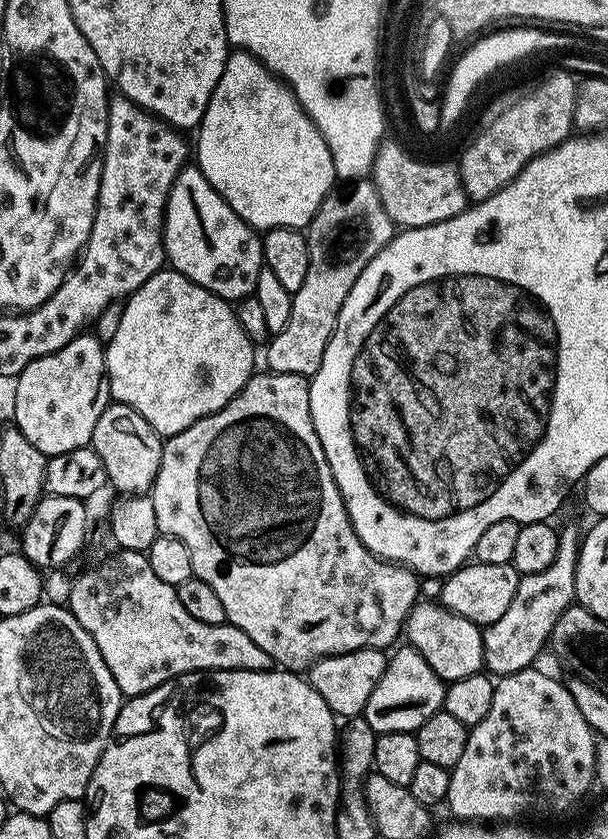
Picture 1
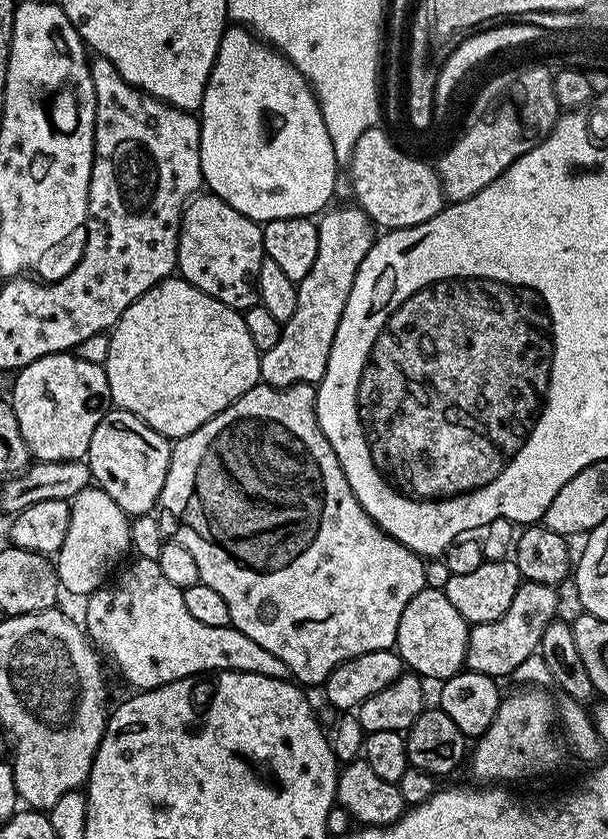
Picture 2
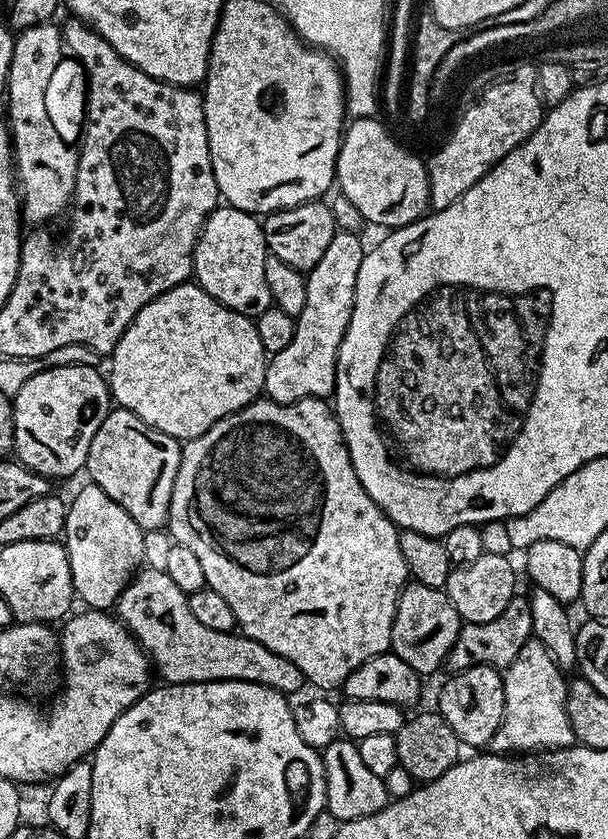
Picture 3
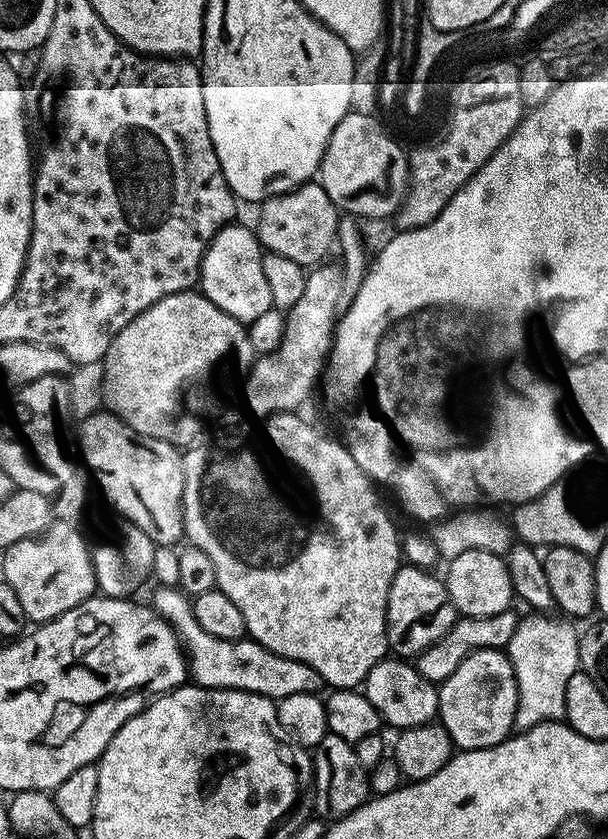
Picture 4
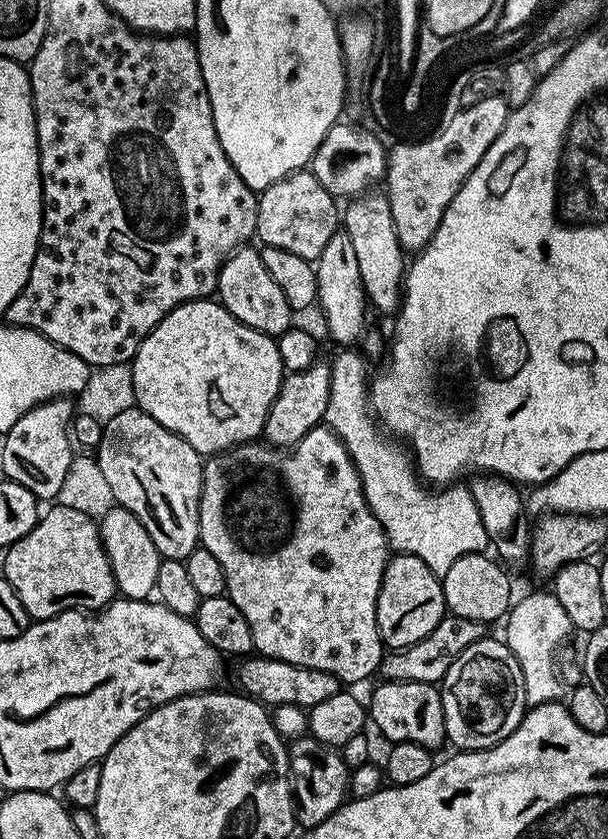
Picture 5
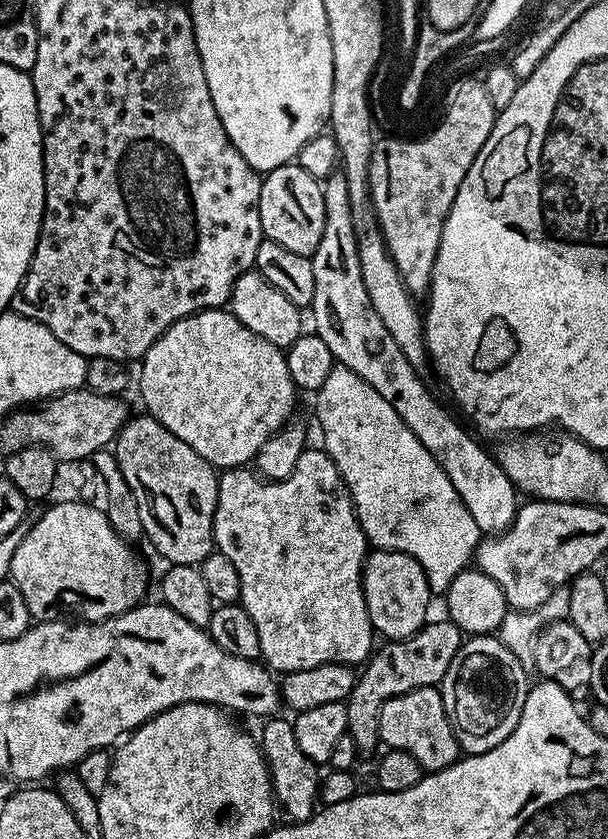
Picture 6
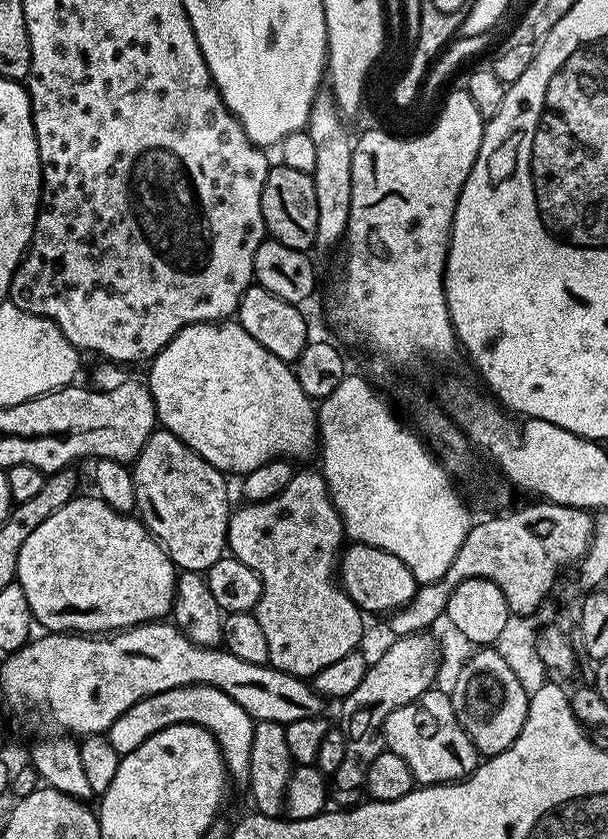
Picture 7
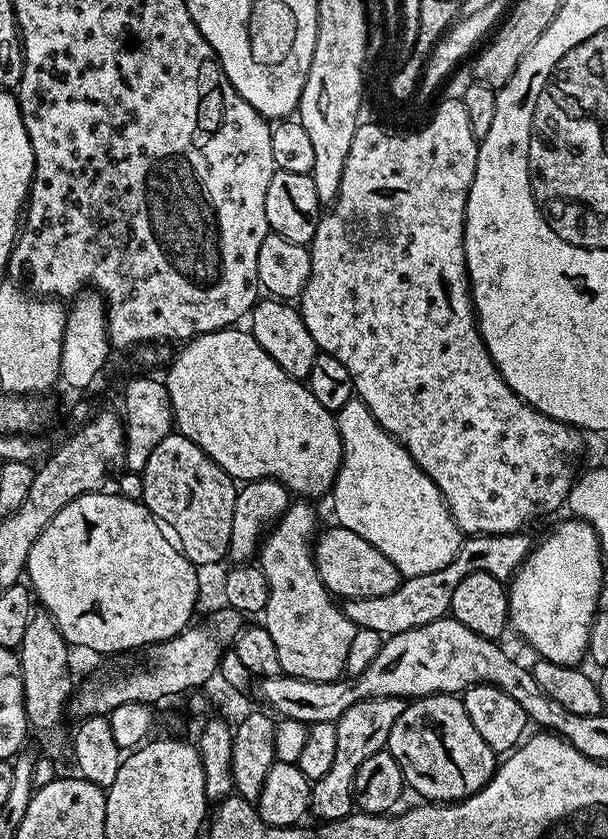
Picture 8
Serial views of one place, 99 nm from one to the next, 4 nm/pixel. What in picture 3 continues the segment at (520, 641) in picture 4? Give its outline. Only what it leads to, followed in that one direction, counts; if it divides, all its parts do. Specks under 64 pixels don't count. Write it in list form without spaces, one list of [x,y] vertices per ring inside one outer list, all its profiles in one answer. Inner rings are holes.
[[[535,638],[530,639],[518,650],[518,656],[510,666],[503,669],[504,678],[504,720],[498,726],[490,745],[496,754],[530,754],[535,750],[551,750],[553,748],[571,748],[577,743],[570,718],[567,716],[567,692],[569,681],[565,673],[550,658],[546,646]]]

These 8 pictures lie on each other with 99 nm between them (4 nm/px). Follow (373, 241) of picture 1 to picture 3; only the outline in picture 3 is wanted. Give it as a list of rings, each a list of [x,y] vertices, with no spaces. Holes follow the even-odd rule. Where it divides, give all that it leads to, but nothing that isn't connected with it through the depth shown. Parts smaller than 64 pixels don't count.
[[[338,230],[334,238],[330,238],[330,246],[326,246],[318,266],[314,266],[306,274],[306,306],[302,306],[302,314],[295,317],[296,329],[290,338],[290,346],[271,353],[264,370],[263,395],[267,399],[279,404],[289,404],[311,396],[328,398],[335,393],[336,359],[342,338],[350,326],[350,314],[356,297],[358,266],[362,266],[365,251],[366,244],[363,244],[354,233]]]

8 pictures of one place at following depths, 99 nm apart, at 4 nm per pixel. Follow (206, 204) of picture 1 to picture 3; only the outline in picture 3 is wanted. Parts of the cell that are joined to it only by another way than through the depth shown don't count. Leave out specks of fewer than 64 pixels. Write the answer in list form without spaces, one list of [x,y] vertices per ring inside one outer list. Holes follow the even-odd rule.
[[[217,206],[206,218],[192,254],[195,283],[222,306],[255,318],[273,307],[270,286],[266,286],[266,258],[269,255],[264,225],[253,213]]]

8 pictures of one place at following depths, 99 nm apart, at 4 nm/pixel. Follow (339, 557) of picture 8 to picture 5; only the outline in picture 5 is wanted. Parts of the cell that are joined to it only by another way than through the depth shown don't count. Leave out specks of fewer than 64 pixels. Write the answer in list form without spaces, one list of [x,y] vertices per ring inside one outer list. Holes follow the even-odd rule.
[[[393,555],[384,567],[384,577],[376,603],[378,630],[385,649],[399,650],[414,646],[414,642],[422,642],[422,638],[426,638],[426,634],[430,634],[434,626],[444,620],[445,615],[444,585],[441,577],[435,576],[430,566],[422,562],[422,558]]]

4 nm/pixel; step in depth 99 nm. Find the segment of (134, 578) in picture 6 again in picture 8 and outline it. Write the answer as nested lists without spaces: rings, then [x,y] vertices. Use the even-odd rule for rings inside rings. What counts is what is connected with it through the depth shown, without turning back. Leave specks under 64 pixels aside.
[[[108,491],[82,494],[54,514],[46,530],[38,534],[38,542],[30,546],[27,583],[39,607],[52,617],[62,638],[73,649],[128,652],[131,648],[144,648],[147,644],[163,644],[193,623],[196,599],[200,596],[197,565],[184,557],[143,502]]]

